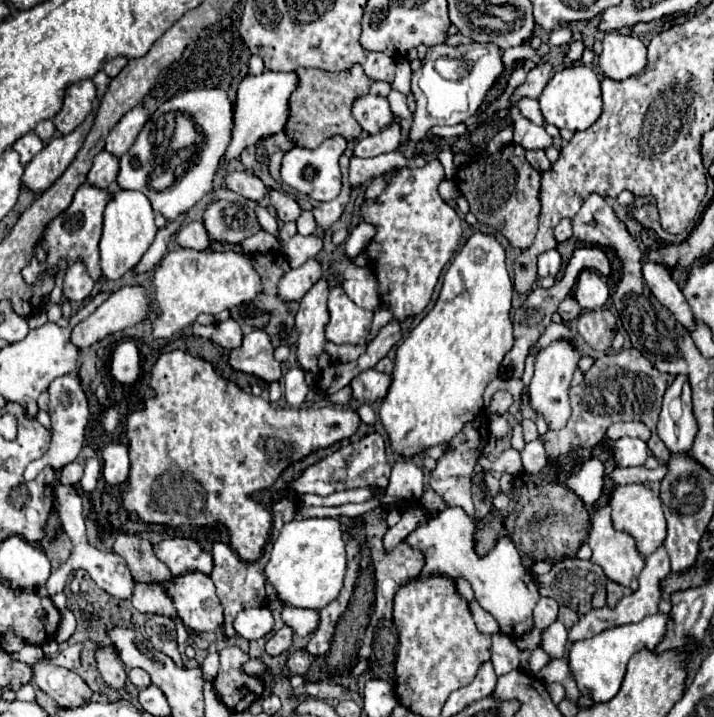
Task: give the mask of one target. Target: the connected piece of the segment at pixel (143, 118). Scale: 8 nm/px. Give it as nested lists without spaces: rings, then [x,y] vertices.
[[[138,105],[134,109],[130,109],[120,121],[118,127],[114,127],[106,139],[106,151],[114,153],[116,157],[124,155],[132,143],[136,141],[140,129],[144,127],[144,123],[148,121],[148,111],[144,109],[144,105]]]

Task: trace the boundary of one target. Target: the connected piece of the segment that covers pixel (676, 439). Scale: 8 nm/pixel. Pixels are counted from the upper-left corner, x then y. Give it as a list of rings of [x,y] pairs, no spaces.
[[[678,375],[666,389],[662,399],[662,411],[658,419],[658,437],[670,449],[670,453],[688,453],[698,433],[698,423],[688,397],[688,377]]]

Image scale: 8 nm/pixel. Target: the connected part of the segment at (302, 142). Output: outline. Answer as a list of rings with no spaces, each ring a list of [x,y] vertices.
[[[352,65],[346,71],[330,73],[324,69],[298,69],[300,89],[290,97],[290,117],[286,125],[286,135],[296,147],[316,149],[322,141],[334,135],[342,135],[348,141],[356,141],[362,127],[352,115],[352,103],[366,95],[372,79],[364,73],[362,65]]]

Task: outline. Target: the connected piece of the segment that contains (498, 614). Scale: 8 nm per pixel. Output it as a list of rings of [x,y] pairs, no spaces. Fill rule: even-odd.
[[[448,507],[436,517],[432,517],[426,525],[412,531],[406,541],[412,547],[418,547],[426,555],[426,565],[422,575],[444,575],[444,577],[464,577],[472,583],[474,595],[480,605],[494,615],[500,625],[500,631],[512,639],[522,637],[532,627],[532,609],[540,597],[538,587],[530,571],[524,567],[518,549],[508,537],[502,537],[494,549],[486,555],[476,553],[476,521],[468,517],[468,513],[460,507]]]

